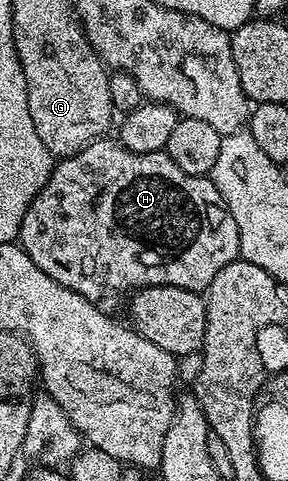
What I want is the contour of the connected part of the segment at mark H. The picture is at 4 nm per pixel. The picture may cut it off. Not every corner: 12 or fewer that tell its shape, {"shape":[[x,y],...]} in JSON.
{"shape":[[116,139],[19,237],[55,282],[198,294],[241,255],[209,176]]}

